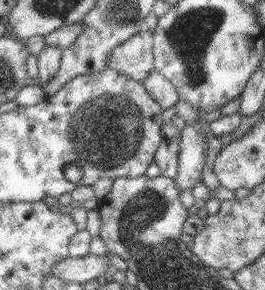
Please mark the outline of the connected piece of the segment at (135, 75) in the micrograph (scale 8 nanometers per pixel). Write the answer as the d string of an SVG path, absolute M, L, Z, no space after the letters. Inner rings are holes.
M148 29L113 49L109 68L144 83L155 72L155 35Z

